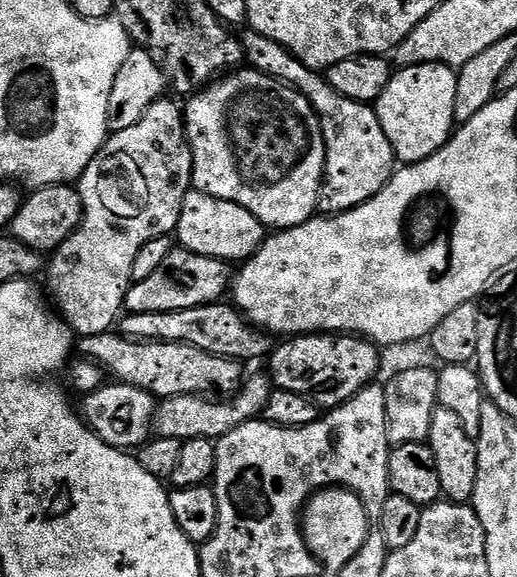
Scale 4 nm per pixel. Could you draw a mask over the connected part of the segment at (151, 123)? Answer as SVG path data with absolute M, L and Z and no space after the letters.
M162 97L151 105L138 124L114 131L106 139L100 154L79 180L81 224L52 252L53 264L47 267L52 302L78 336L98 335L118 322L125 305L125 294L133 283L133 266L139 249L143 249L147 241L155 241L155 237L172 236L176 232L181 206L192 182L193 151L185 132L185 117L182 108L177 108L169 97Z

